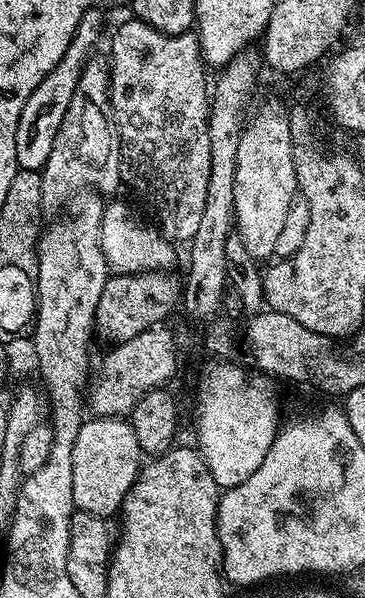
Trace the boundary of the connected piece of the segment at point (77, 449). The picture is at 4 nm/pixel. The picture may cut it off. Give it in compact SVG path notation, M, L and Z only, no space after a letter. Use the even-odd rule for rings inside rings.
M98 416L83 421L73 446L73 502L81 512L89 512L95 516L112 518L120 511L126 494L136 477L140 475L142 453L138 446L138 438L134 438L134 430L127 419L114 416Z

